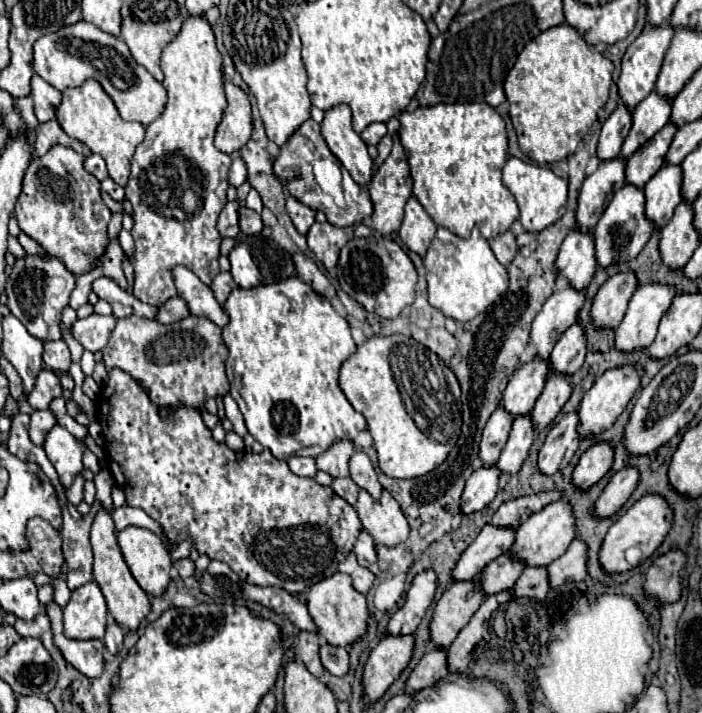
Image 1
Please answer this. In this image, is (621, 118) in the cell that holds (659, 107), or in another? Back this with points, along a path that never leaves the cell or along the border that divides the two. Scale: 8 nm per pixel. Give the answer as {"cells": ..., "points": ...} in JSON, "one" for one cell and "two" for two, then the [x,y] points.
{"cells":"two","points":[[618,157],[621,145],[624,143],[632,127],[631,110]]}

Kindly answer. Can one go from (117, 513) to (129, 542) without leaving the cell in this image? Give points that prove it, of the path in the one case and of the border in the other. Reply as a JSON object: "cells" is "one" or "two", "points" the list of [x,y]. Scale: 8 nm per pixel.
{"cells":"two","points":[[117,531],[131,525],[141,526],[162,538]]}

